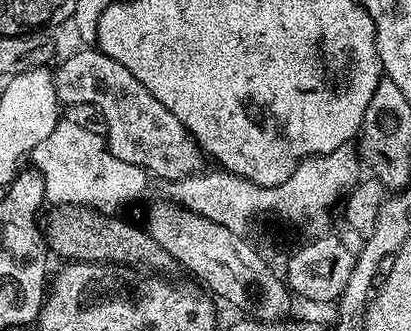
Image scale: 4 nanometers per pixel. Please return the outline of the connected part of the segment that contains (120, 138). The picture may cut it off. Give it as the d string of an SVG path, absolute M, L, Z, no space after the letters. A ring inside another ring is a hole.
M98 48L79 50L71 54L59 67L54 67L53 77L55 91L64 107L73 104L93 104L105 116L107 132L105 141L107 149L117 156L117 160L125 160L125 164L133 164L146 170L148 175L166 180L188 178L204 169L205 155L195 143L195 137L125 68L125 64L117 64L109 56L105 56Z

